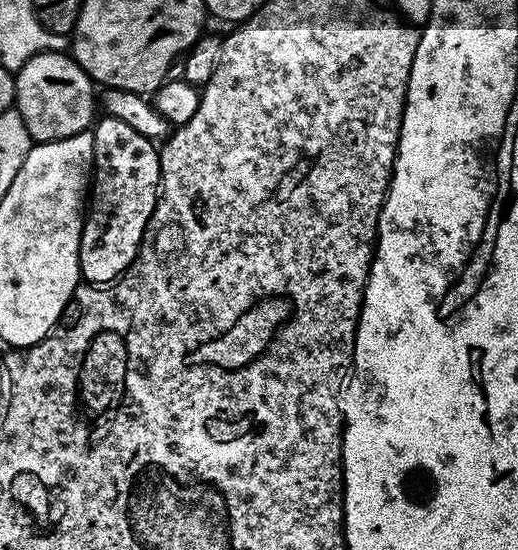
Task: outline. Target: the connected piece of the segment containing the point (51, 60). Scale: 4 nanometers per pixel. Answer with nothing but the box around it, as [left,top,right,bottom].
[16,52,98,144]

